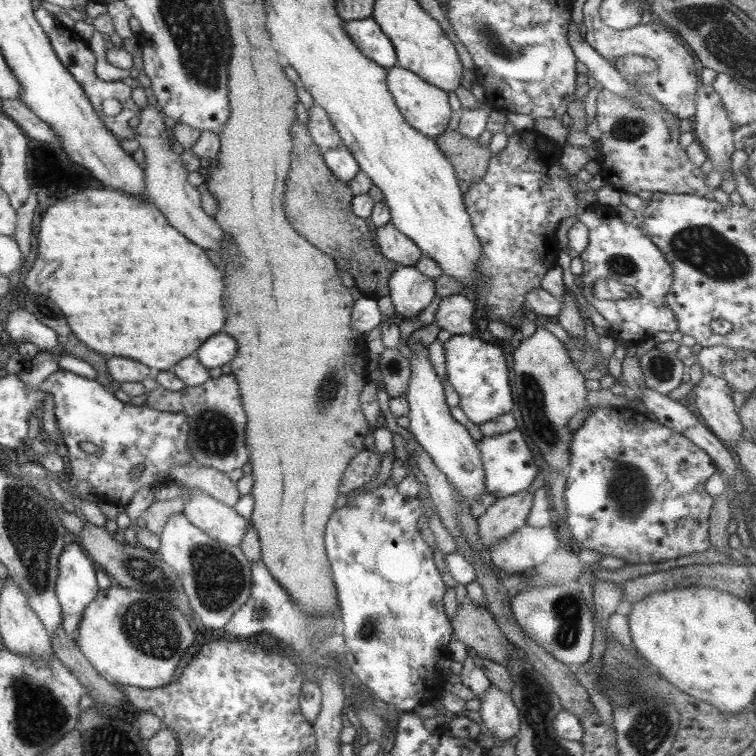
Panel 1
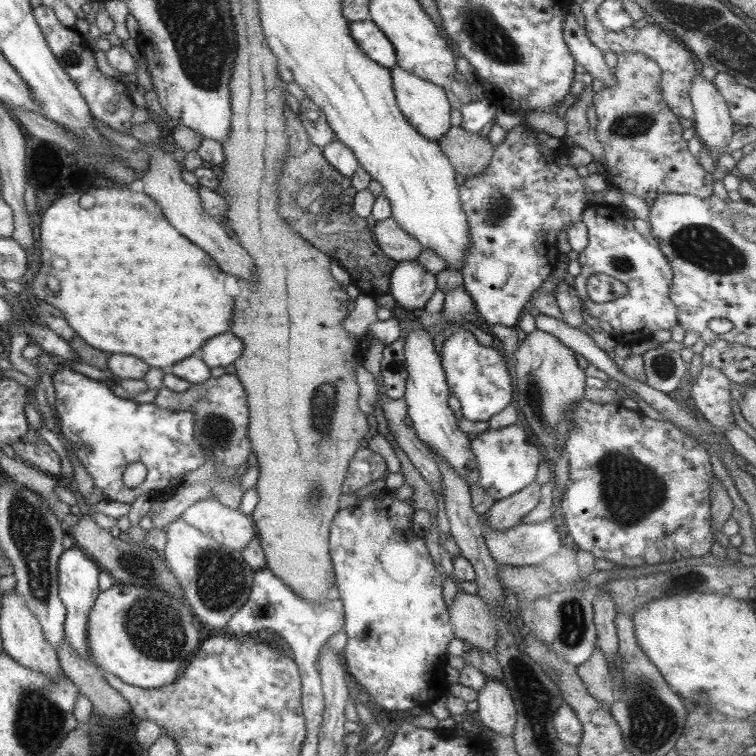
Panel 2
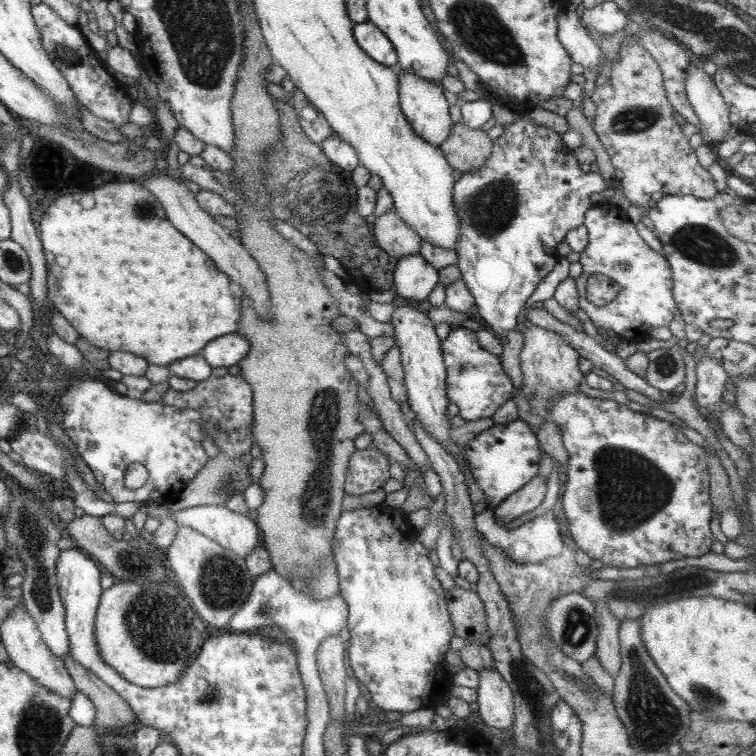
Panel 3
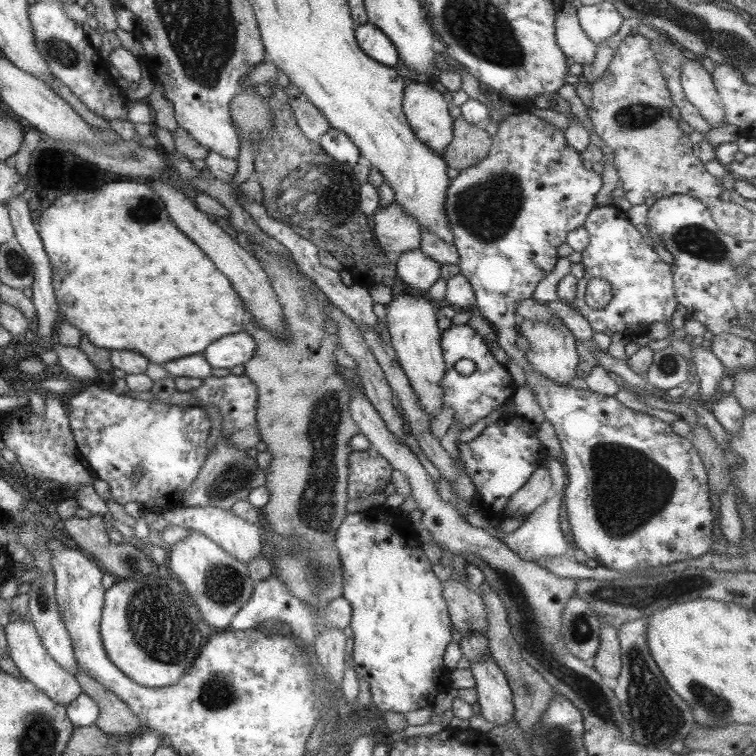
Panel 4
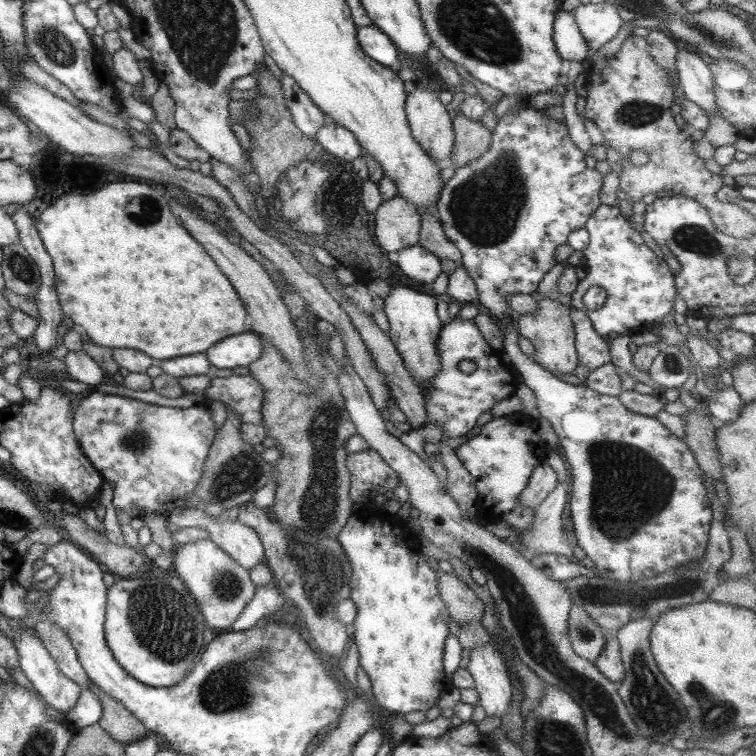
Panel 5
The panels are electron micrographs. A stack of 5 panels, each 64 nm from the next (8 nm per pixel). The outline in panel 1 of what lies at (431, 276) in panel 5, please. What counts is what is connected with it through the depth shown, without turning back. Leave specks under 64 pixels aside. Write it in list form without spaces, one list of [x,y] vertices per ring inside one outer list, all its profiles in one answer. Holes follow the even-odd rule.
[[[399,266],[388,281],[388,296],[396,318],[411,318],[425,310],[436,296],[433,282],[415,267]]]

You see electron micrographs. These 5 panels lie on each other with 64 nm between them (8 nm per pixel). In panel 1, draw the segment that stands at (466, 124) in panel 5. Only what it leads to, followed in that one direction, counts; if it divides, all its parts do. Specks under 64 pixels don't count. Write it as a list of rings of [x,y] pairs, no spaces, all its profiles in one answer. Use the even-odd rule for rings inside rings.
[[[456,130],[444,131],[433,139],[444,157],[452,164],[459,180],[469,184],[481,180],[492,155],[488,147],[481,147],[476,140],[464,138]]]

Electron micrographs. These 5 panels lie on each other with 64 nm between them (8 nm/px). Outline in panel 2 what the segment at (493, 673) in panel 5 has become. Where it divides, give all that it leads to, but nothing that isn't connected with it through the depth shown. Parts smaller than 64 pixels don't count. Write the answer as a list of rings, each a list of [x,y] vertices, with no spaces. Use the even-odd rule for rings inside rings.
[[[486,678],[486,683],[477,691],[478,709],[475,716],[486,730],[496,734],[511,734],[516,723],[516,710],[503,682]]]

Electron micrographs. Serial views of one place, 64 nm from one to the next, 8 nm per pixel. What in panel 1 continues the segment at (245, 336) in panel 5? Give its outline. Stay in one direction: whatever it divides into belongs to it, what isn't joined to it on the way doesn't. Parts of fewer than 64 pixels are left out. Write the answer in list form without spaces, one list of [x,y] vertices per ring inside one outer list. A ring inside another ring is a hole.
[[[213,334],[197,348],[196,357],[206,369],[217,368],[227,364],[235,356],[236,350],[236,342],[231,336]]]

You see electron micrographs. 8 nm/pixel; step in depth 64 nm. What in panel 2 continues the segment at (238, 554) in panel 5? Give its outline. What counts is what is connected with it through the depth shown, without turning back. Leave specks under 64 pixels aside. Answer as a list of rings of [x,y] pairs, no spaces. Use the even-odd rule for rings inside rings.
[[[203,499],[188,506],[179,516],[189,526],[199,530],[233,550],[240,550],[251,538],[256,536],[256,529],[248,515],[237,509],[222,506],[215,499]]]

